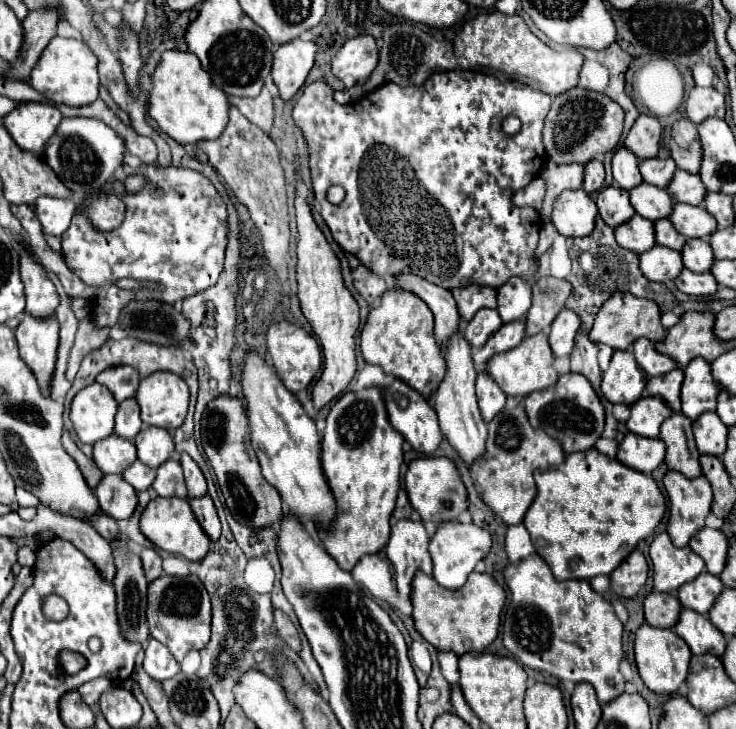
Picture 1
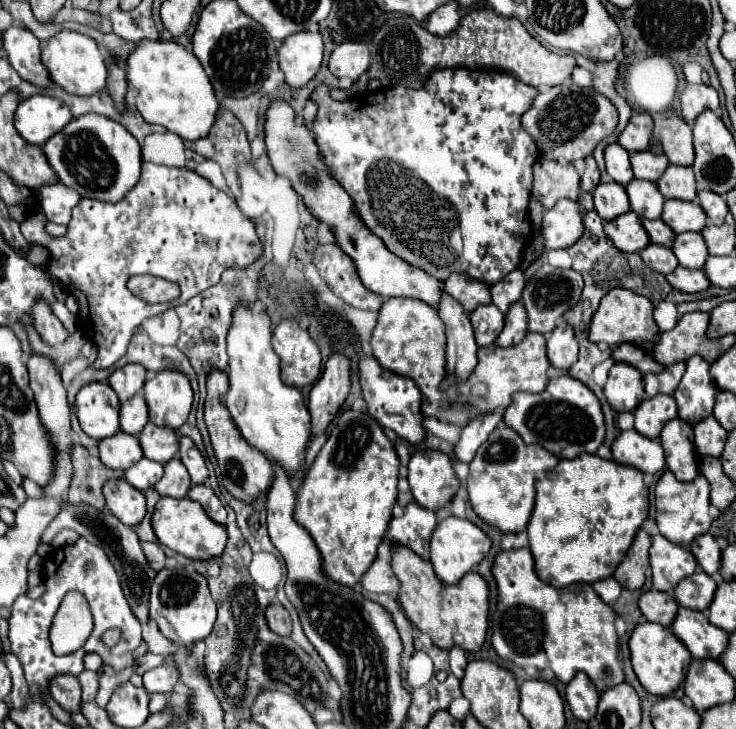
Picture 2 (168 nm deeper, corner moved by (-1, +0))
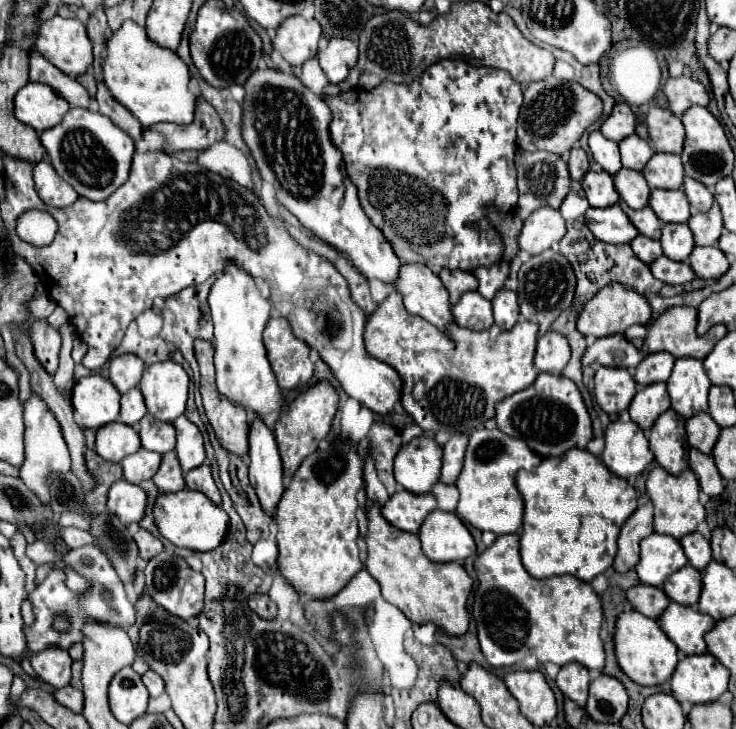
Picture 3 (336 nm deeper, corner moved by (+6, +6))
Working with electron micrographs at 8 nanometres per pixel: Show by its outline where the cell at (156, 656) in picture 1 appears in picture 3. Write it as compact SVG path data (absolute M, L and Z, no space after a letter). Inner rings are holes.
M145 671L143 675L141 675L141 679L143 679L143 683L145 683L145 687L149 689L149 695L161 695L163 691L165 691L165 683L163 683L163 679L155 673L155 671Z

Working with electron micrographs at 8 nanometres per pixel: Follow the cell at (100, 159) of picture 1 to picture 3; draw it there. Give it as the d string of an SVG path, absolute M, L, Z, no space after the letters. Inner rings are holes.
M75 107L57 127L43 131L39 139L47 149L47 157L57 175L61 175L61 179L65 179L79 195L87 199L105 201L129 177L131 159L135 153L133 139L109 119L105 119L105 115Z

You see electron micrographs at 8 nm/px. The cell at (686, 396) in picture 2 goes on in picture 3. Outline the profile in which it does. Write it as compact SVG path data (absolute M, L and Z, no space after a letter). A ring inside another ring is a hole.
M677 359L671 377L667 379L667 391L671 397L671 407L681 417L689 419L701 411L707 411L707 393L711 381L705 375L703 361L697 359Z

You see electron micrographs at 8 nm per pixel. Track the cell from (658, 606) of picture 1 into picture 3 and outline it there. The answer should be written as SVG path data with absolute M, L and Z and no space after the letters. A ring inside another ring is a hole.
M643 583L631 587L627 591L627 599L635 611L651 619L657 619L661 611L665 611L665 607L669 605L669 597L661 589L653 585L643 585Z

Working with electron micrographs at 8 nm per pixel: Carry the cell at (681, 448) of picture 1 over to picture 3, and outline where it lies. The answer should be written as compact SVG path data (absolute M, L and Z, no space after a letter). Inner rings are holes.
M673 409L665 411L651 427L649 447L655 455L655 461L671 475L679 475L681 471L689 469L685 419L677 415Z

